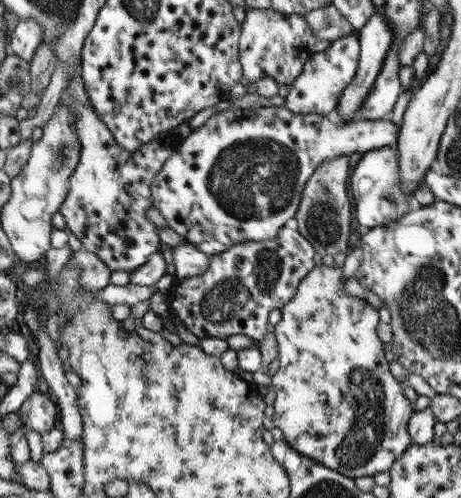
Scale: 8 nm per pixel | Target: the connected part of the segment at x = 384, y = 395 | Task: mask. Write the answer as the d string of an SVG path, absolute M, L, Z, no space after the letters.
M322 264L315 265L301 279L297 286L297 293L281 308L281 321L275 325L274 336L279 348L279 370L271 377L271 385L275 392L273 424L283 431L287 441L297 452L305 454L323 466L336 470L339 474L349 478L361 478L363 476L375 476L380 472L388 472L393 463L409 448L412 440L408 434L408 423L414 413L414 403L407 399L401 387L400 381L389 370L389 364L385 359L387 346L377 336L379 326L379 312L371 304L364 302L361 298L347 296L345 292L346 279L343 277L343 267L334 265L332 267Z

